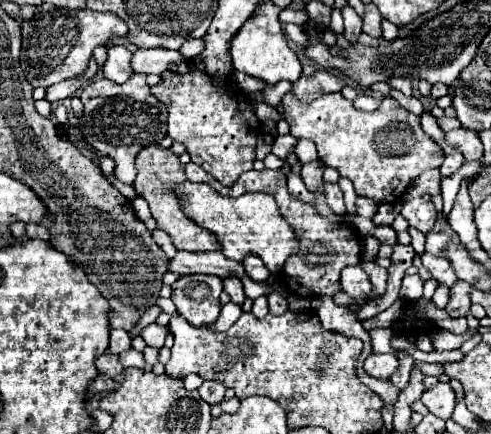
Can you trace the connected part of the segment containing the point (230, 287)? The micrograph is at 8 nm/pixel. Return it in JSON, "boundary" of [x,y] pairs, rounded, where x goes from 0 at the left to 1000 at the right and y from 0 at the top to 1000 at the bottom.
{"boundary":[[[468,634],[468,643],[456,643],[456,671],[468,680],[468,689],[477,698],[493,698],[497,694],[493,647],[489,643],[477,643],[477,634]]]}

